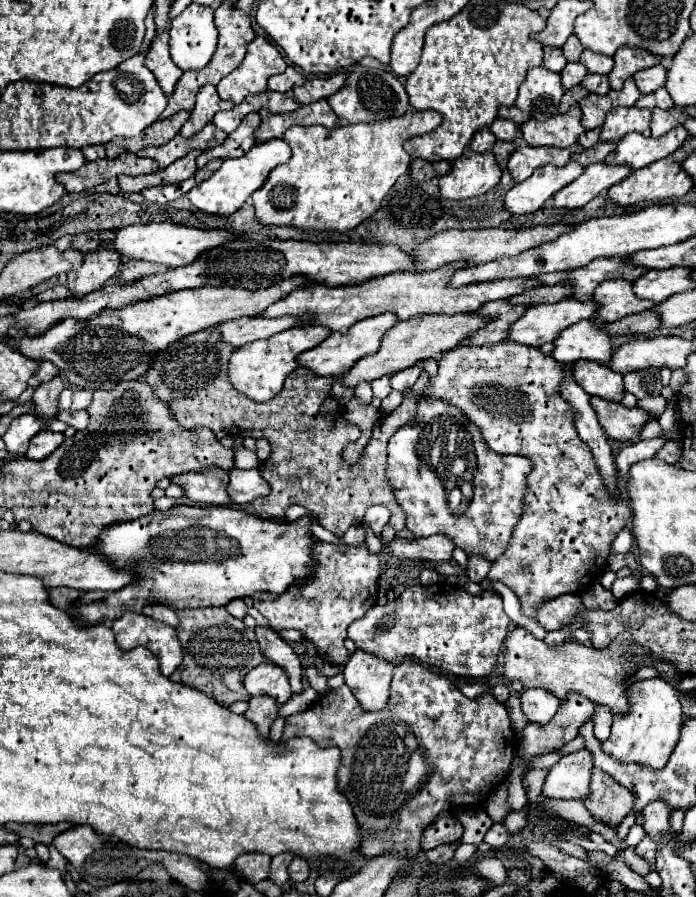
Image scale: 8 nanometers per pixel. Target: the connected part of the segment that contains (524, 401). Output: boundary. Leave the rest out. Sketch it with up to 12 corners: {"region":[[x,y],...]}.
{"region":[[518,342],[456,346],[420,398],[534,462],[488,580],[522,614],[588,590],[632,518]]}

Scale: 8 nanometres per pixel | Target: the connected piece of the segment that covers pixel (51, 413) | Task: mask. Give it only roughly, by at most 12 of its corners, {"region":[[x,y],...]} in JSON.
{"region":[[62,378],[42,384],[32,396],[38,418],[54,420]]}

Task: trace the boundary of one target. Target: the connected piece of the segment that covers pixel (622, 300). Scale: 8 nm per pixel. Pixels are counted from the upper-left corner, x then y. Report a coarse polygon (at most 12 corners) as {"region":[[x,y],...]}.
{"region":[[628,280],[602,282],[594,292],[598,318],[614,322],[652,310]]}

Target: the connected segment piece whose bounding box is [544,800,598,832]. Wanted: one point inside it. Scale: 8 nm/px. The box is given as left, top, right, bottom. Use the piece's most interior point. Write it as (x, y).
(574, 810)

